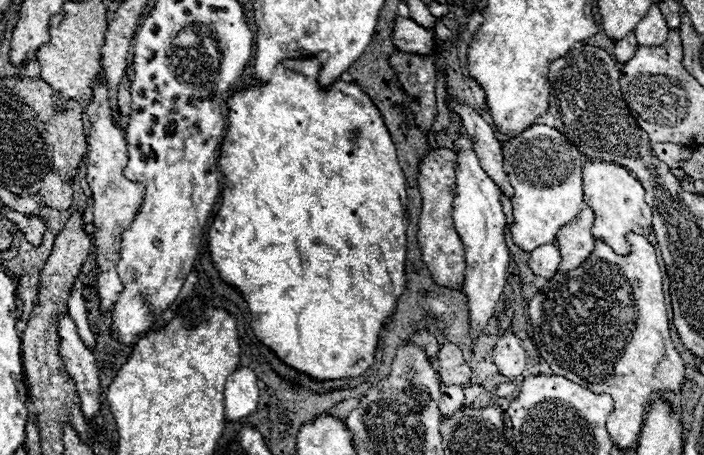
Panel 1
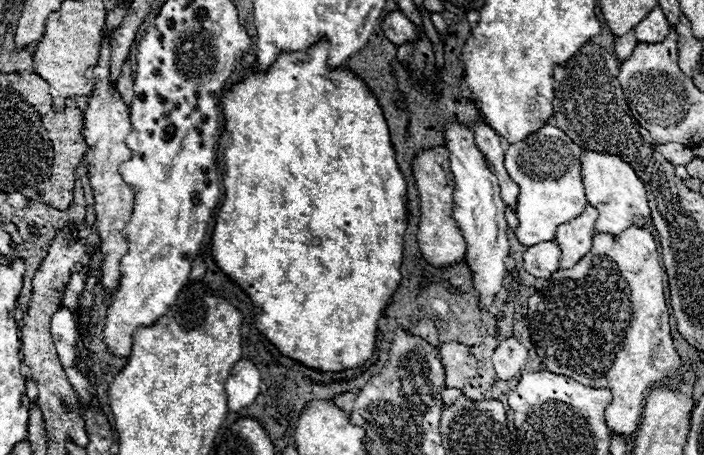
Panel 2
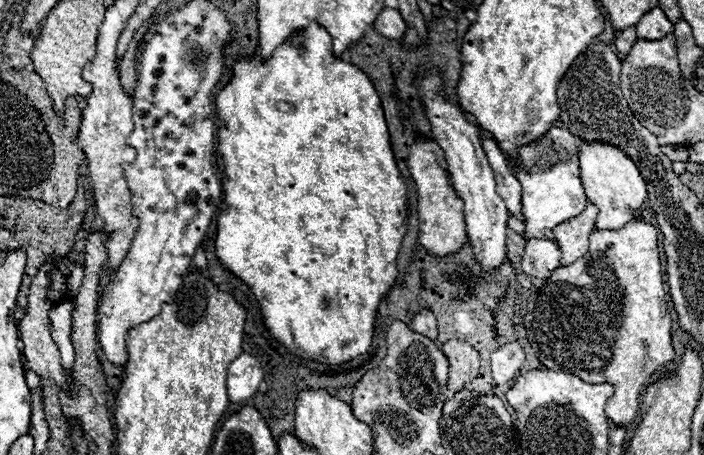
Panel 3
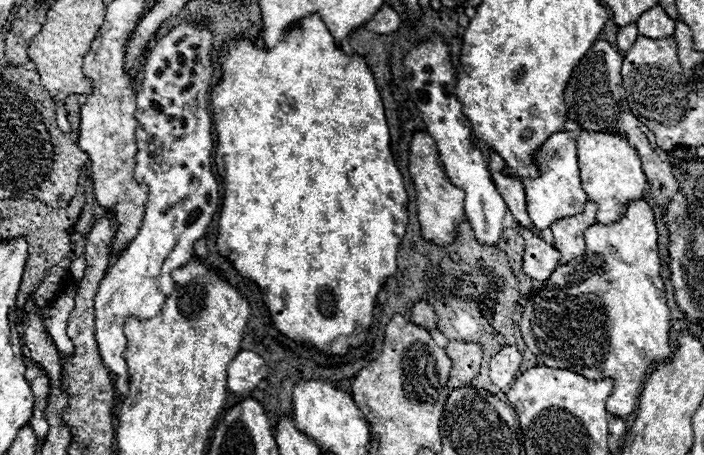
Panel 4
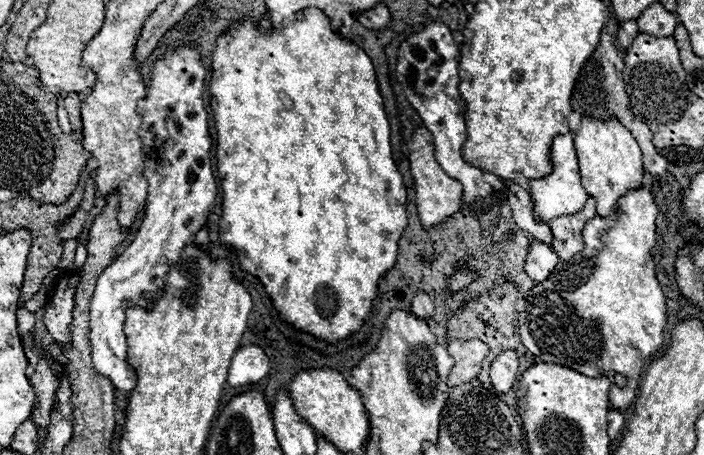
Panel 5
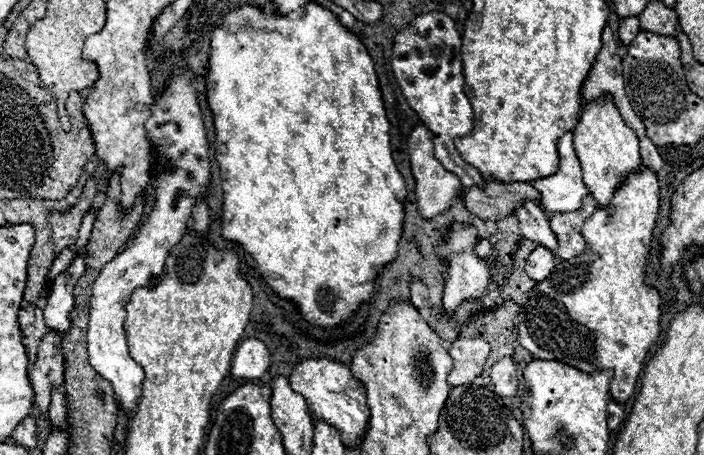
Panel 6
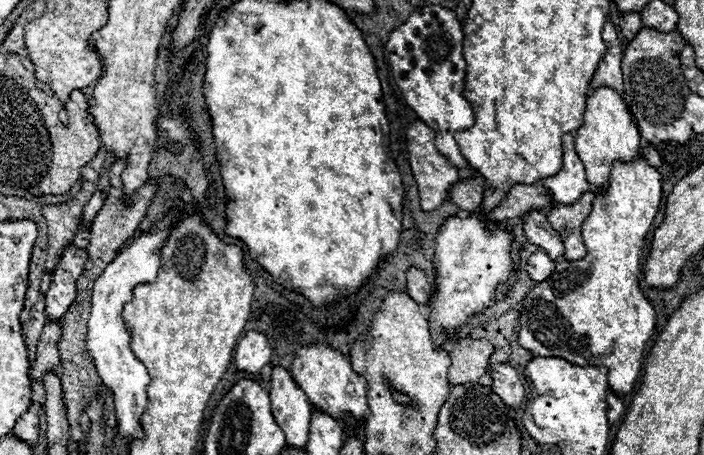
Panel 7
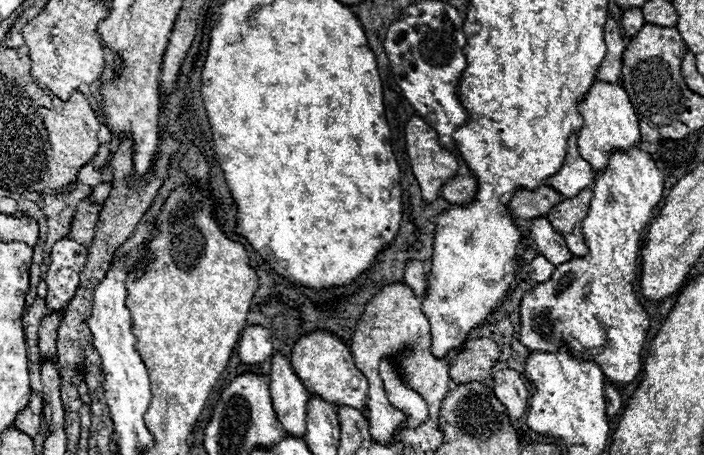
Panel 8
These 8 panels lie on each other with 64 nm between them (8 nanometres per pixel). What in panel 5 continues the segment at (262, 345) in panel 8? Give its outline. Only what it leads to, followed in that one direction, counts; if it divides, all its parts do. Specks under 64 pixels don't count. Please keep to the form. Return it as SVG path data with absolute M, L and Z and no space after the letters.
M248 344L238 348L236 356L232 358L232 368L228 372L230 386L250 386L270 372L270 360L264 350L256 344Z

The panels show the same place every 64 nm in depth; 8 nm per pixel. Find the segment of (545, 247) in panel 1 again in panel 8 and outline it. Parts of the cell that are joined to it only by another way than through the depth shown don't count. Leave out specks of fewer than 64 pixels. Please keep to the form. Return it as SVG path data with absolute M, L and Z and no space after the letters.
M536 256L530 262L530 278L534 282L546 282L546 280L550 280L552 272L554 272L554 266L548 264L548 260L544 260L544 256Z

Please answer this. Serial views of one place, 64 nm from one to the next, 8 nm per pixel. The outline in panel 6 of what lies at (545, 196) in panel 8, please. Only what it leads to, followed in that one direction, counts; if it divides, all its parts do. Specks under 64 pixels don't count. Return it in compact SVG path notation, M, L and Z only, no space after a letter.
M486 182L486 188L472 186L462 190L458 196L468 212L482 220L504 220L516 212L526 200L540 204L540 192L528 182L514 182L514 184L498 184Z

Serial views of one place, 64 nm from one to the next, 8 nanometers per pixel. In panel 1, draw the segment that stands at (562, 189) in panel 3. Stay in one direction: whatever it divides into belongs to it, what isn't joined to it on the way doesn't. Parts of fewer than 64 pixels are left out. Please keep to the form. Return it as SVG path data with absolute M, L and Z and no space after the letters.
M534 124L518 138L508 140L504 148L504 170L514 186L514 224L510 226L510 234L522 250L532 252L532 248L540 244L552 244L556 232L582 212L586 206L582 192L584 160L586 154L568 142L564 134L546 124Z

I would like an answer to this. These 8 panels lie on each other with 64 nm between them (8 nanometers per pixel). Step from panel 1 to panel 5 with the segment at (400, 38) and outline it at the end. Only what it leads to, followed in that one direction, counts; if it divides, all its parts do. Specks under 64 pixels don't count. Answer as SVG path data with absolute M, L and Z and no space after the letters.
M378 4L378 6L374 6L372 10L356 16L356 20L358 20L362 26L366 26L366 28L378 30L378 28L384 28L384 26L390 24L390 12L388 12L386 6Z

